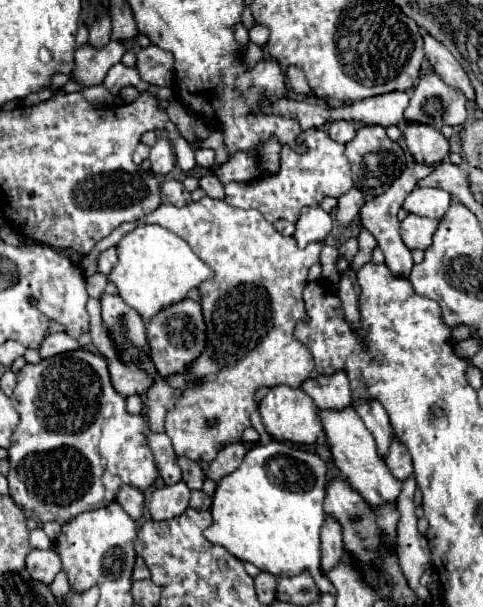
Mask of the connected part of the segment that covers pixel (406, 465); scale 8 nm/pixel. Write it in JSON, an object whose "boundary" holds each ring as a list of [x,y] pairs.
{"boundary":[[[394,440],[390,446],[390,452],[386,456],[386,466],[390,468],[390,472],[398,478],[398,480],[406,480],[408,476],[412,476],[412,458],[408,454],[408,448]]]}

